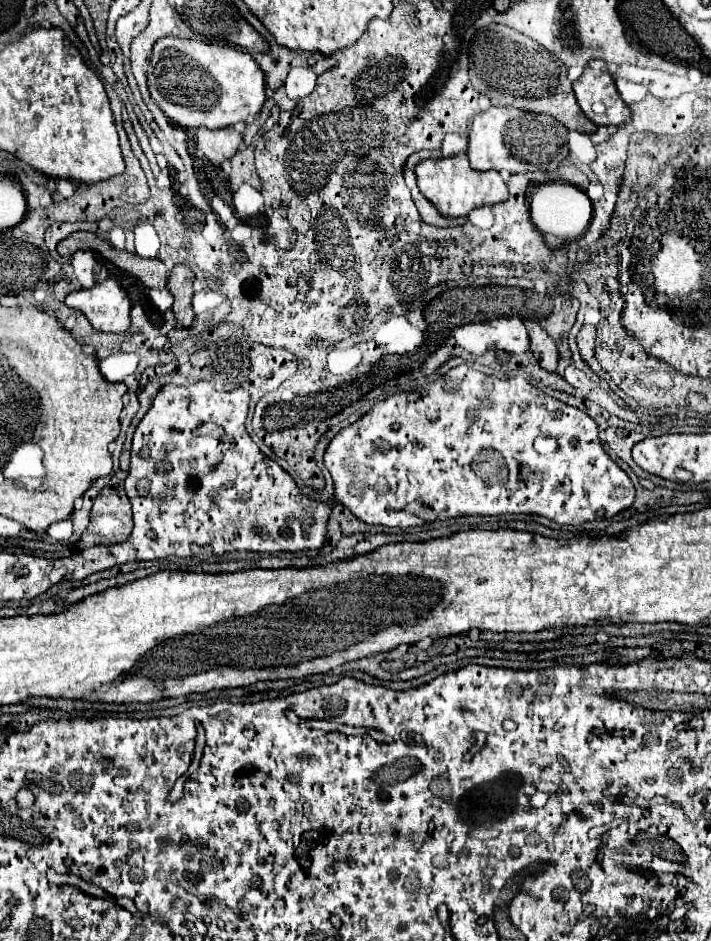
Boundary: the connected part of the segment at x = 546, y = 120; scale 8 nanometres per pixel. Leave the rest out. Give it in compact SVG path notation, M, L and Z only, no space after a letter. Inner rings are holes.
M490 107L478 113L472 121L468 137L468 159L478 171L510 171L510 173L530 173L530 171L554 171L568 155L568 129L556 119L510 107Z

